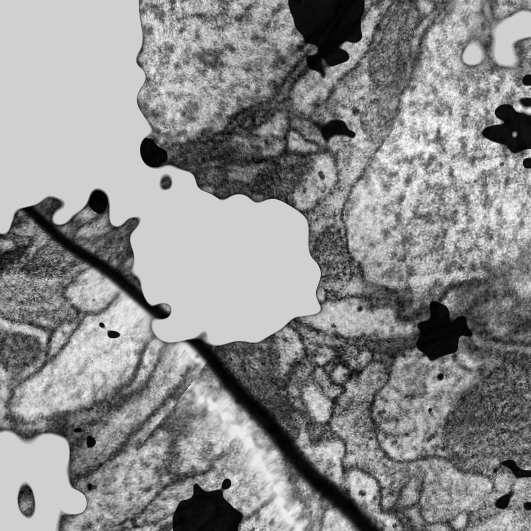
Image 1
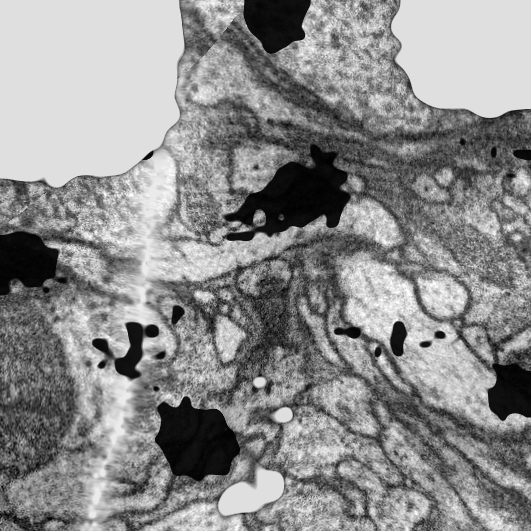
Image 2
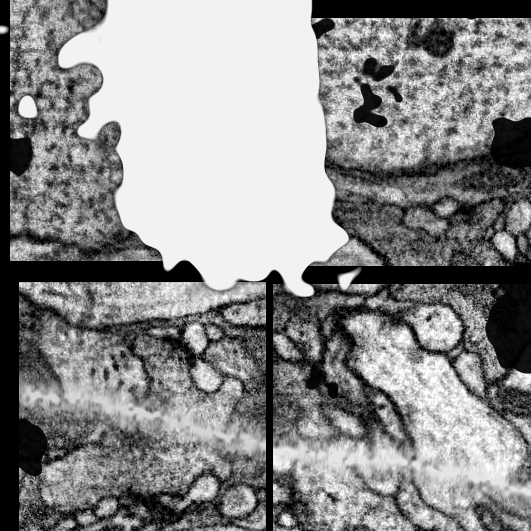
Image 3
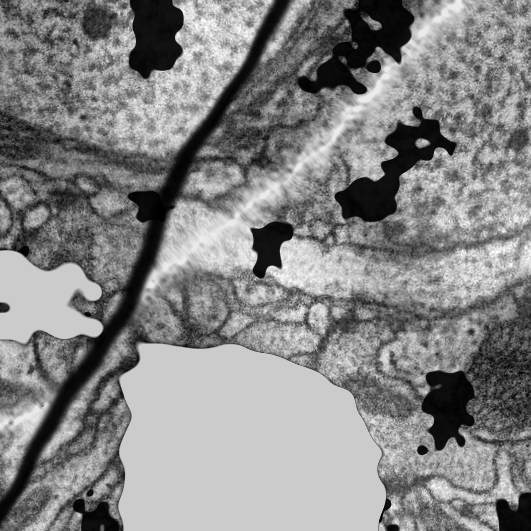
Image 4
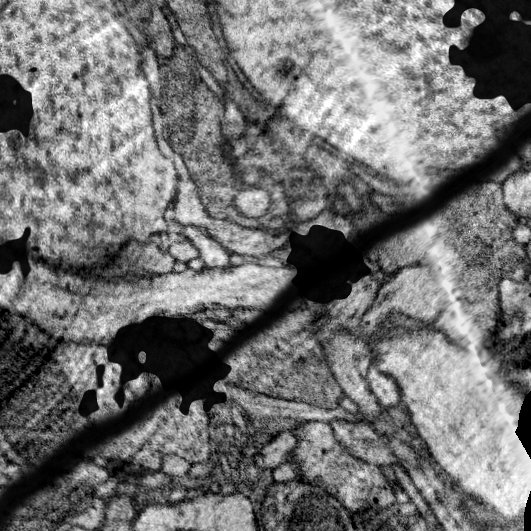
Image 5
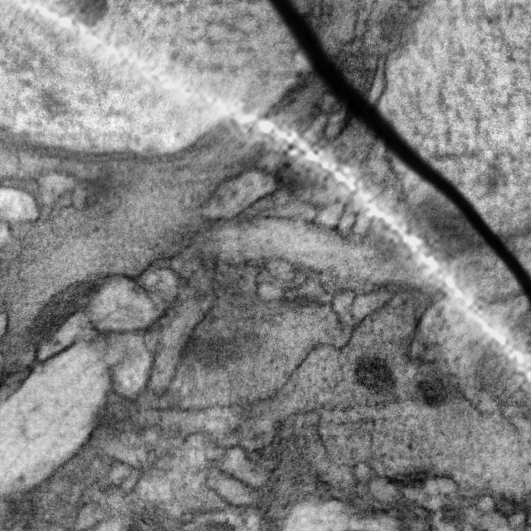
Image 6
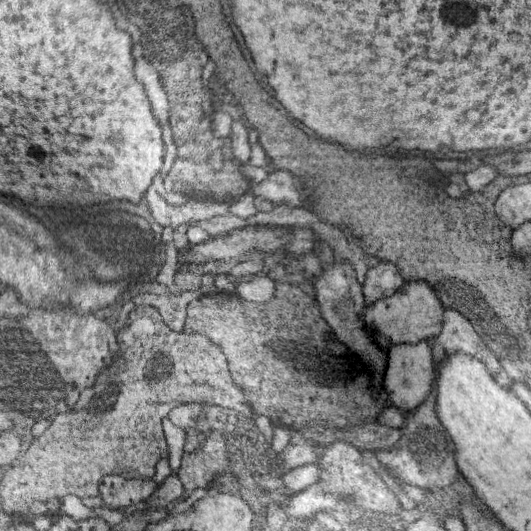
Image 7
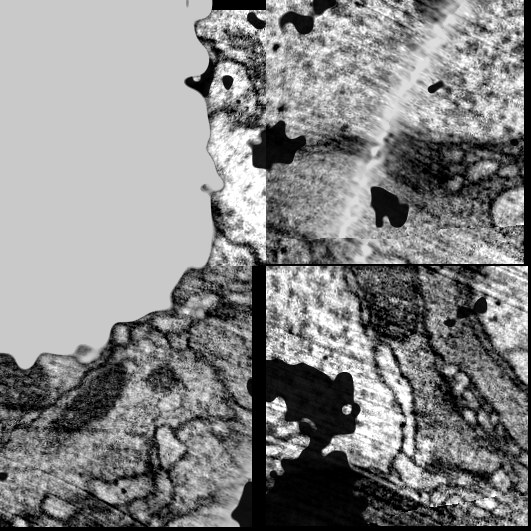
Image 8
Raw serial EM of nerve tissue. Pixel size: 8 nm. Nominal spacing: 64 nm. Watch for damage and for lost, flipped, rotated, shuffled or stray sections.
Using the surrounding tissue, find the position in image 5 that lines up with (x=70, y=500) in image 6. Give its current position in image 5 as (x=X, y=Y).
(x=448, y=525)

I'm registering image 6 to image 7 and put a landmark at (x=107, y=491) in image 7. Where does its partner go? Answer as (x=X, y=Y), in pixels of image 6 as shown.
(x=442, y=492)

